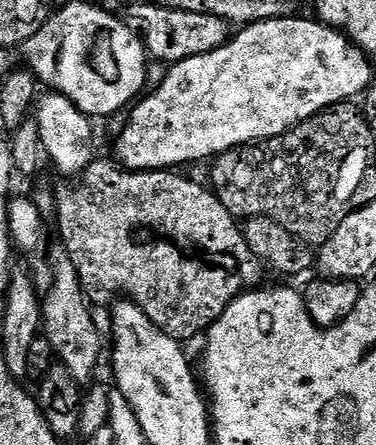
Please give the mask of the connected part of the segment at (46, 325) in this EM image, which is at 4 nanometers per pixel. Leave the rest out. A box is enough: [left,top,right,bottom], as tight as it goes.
[42,251,100,383]

